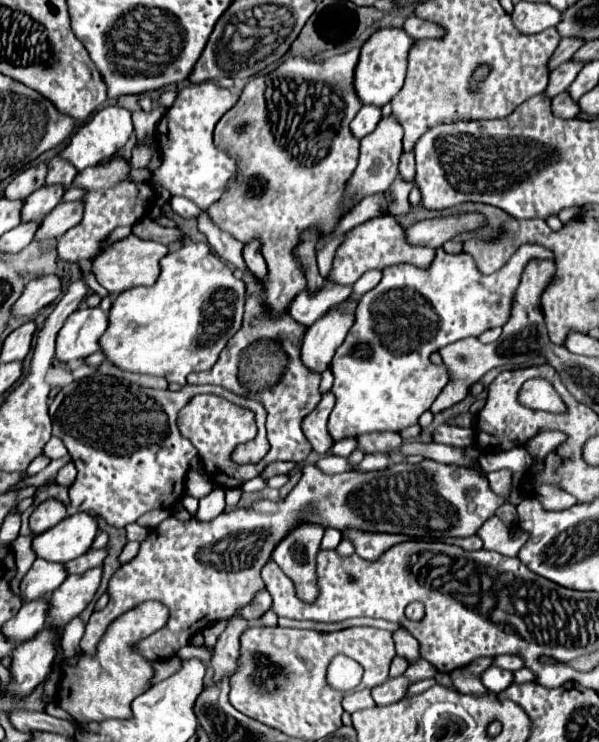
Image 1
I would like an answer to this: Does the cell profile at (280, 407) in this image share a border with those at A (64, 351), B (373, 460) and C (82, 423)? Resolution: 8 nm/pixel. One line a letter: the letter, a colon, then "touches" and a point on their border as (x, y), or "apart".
A: apart
B: apart
C: touches (250, 398)

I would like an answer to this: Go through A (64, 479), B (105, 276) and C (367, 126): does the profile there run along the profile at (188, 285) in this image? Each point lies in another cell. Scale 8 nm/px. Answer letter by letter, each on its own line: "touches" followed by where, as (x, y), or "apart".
A: apart
B: touches (146, 285)
C: apart

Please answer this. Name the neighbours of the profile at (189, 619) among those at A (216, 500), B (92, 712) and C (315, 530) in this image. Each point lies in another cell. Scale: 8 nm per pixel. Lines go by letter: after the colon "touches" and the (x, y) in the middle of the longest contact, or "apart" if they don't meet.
A: touches (211, 519)
B: touches (140, 639)
C: touches (291, 529)

